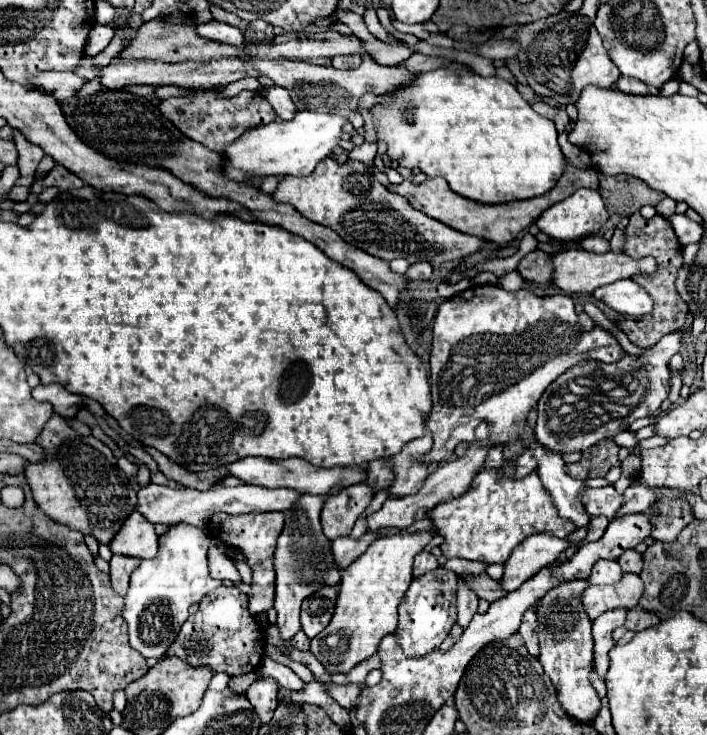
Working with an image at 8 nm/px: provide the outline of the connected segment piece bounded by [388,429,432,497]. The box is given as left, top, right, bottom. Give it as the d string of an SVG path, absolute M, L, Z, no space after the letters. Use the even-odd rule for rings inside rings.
M426 429L424 437L414 439L404 445L404 449L392 457L394 461L394 481L388 489L388 497L404 497L416 493L426 479L426 465L422 457L432 449L432 435Z

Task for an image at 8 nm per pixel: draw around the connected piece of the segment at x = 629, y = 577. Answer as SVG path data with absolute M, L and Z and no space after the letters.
M626 573L616 585L604 585L604 587L590 585L582 593L582 605L588 617L594 621L604 611L610 611L616 607L624 607L624 609L636 607L642 595L642 589L644 589L642 579L638 575Z

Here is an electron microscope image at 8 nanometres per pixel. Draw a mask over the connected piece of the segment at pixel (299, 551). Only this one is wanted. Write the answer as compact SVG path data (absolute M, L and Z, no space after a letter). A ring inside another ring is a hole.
M300 495L298 501L284 513L284 531L278 537L276 553L274 553L274 571L276 571L276 601L274 607L278 609L278 621L276 627L280 629L280 637L284 641L282 647L278 647L280 653L288 655L288 647L292 643L292 637L298 633L298 615L300 615L300 603L308 597L314 595L320 587L336 587L340 583L340 569L336 567L332 559L332 541L324 537L322 527L320 527L320 511L324 505L326 495Z

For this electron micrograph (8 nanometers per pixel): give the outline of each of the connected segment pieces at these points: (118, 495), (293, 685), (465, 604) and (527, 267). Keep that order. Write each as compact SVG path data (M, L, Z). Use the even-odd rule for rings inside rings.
M60 415L50 417L36 443L44 449L46 457L40 463L28 463L24 473L38 507L54 521L74 527L84 535L90 533L108 545L136 509L136 489L118 467L110 447L94 435L78 435Z
M264 659L262 665L260 665L260 669L258 669L258 673L264 675L264 677L266 675L274 677L284 689L290 689L290 691L302 691L306 687L304 681L290 667L282 665L282 663L276 663L272 659Z
M462 579L458 581L458 601L456 601L456 607L458 607L458 625L460 627L468 627L468 623L472 621L472 615L478 609L478 597L476 597L474 591L468 589L468 585Z
M540 249L528 253L520 265L518 265L518 273L526 279L526 281L534 281L534 283L550 283L552 277L552 257Z

